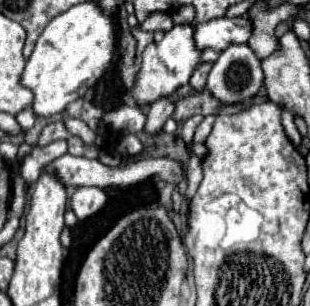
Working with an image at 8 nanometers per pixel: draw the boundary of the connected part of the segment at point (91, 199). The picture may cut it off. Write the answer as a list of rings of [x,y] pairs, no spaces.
[[[77,188],[77,192],[71,196],[71,210],[83,222],[95,216],[105,206],[105,202],[107,196],[101,188]]]

